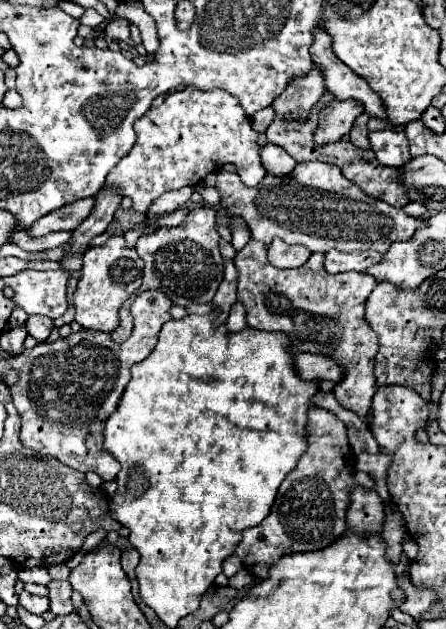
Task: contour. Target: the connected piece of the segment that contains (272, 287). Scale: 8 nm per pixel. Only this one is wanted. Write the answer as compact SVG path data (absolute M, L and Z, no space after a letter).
M249 241L235 255L235 265L239 269L237 299L247 309L249 327L287 333L295 353L323 353L337 359L347 371L333 393L343 407L365 419L377 391L373 375L377 335L365 321L365 303L377 281L367 273L329 275L323 269L323 257L323 253L313 253L309 261L297 269L279 269L267 259L267 245Z

